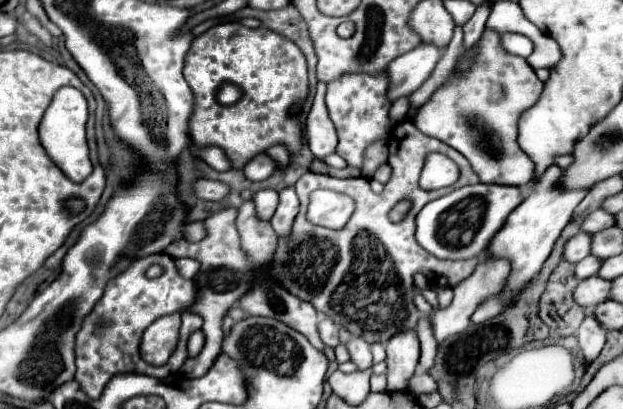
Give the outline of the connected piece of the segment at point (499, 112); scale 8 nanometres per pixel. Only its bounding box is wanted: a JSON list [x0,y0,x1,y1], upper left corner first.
[413,28,543,186]

